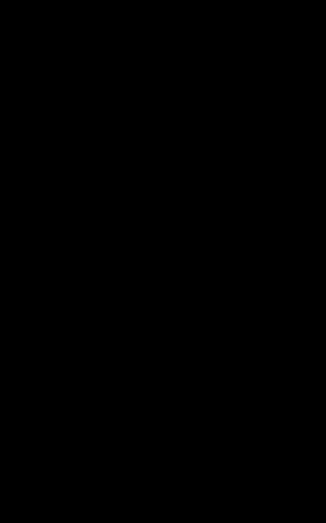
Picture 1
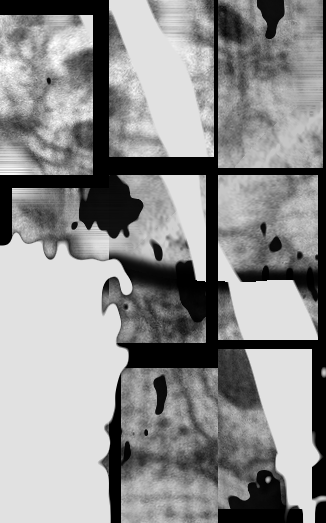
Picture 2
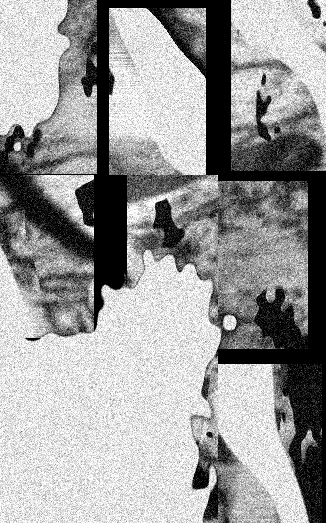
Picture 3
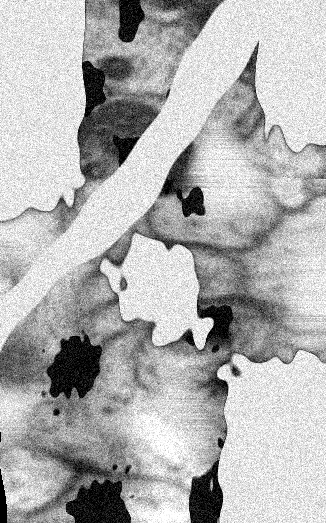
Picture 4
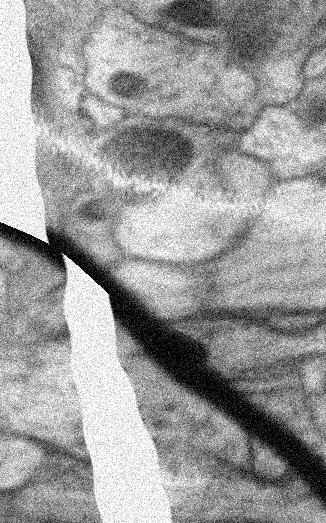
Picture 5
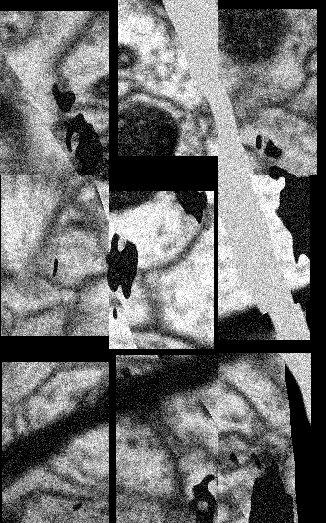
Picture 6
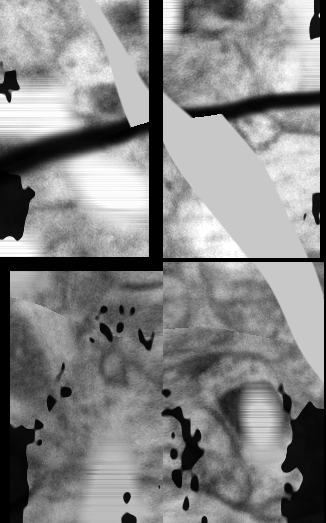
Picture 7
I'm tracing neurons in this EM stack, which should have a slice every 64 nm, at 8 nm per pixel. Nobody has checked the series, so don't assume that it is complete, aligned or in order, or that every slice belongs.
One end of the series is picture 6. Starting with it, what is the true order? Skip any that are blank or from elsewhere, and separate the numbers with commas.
6, 3, 5, 4, 7, 2

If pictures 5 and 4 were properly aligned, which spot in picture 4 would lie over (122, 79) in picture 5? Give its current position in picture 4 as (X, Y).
(110, 63)

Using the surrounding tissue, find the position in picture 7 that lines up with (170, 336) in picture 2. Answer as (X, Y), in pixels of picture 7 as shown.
(174, 381)

